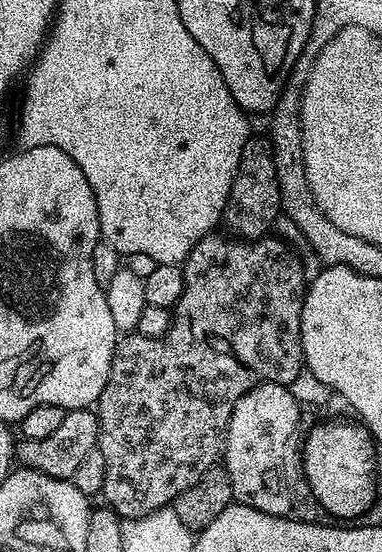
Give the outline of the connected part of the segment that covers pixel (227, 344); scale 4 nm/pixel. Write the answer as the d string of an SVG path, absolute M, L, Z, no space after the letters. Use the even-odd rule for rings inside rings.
M209 233L202 236L182 264L185 281L184 292L171 312L171 315L173 314L172 328L167 328L159 336L162 341L168 339L168 347L156 349L158 353L138 353L140 347L148 347L148 351L150 351L150 341L153 338L151 334L128 333L117 338L108 384L106 389L102 389L100 400L94 404L94 410L100 422L98 450L106 461L102 499L120 516L121 520L141 519L150 513L161 511L162 508L175 504L177 497L186 489L190 489L190 485L194 485L194 481L198 481L198 477L202 477L202 473L206 473L221 462L224 454L224 436L228 434L228 422L232 416L232 410L245 393L260 383L290 385L302 375L304 350L300 336L300 318L304 308L306 275L304 279L304 267L300 264L299 257L280 239L256 239L253 243L247 243L244 239L227 239L224 235L216 234Z

